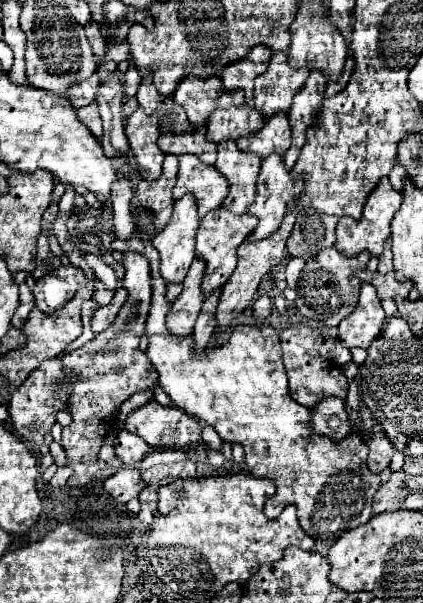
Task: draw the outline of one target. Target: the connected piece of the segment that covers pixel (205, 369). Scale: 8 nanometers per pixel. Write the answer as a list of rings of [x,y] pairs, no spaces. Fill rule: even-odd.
[[[135,232],[131,240],[117,240],[113,236],[113,248],[119,252],[139,252],[147,256],[151,264],[151,278],[153,278],[153,300],[151,310],[147,318],[147,338],[149,338],[149,350],[147,358],[159,372],[159,384],[169,394],[169,398],[177,404],[177,408],[183,408],[187,414],[199,416],[207,424],[211,424],[221,438],[229,442],[239,442],[245,448],[245,462],[249,466],[249,472],[253,476],[265,476],[275,482],[277,492],[273,498],[265,504],[265,514],[269,518],[277,518],[281,510],[287,504],[297,506],[297,516],[301,522],[301,528],[313,536],[315,540],[333,540],[337,534],[347,532],[351,528],[357,528],[371,520],[371,504],[373,496],[381,484],[379,476],[375,476],[367,468],[367,444],[357,432],[351,432],[347,436],[347,442],[333,442],[331,438],[323,434],[311,432],[311,408],[303,408],[289,396],[287,388],[287,372],[283,368],[281,346],[279,346],[279,334],[273,326],[237,326],[231,334],[229,344],[221,348],[203,350],[199,354],[193,352],[193,336],[179,338],[167,332],[165,328],[165,316],[171,310],[171,304],[165,300],[165,280],[159,274],[159,260],[155,258],[155,248],[151,242],[141,240],[141,234]]]

